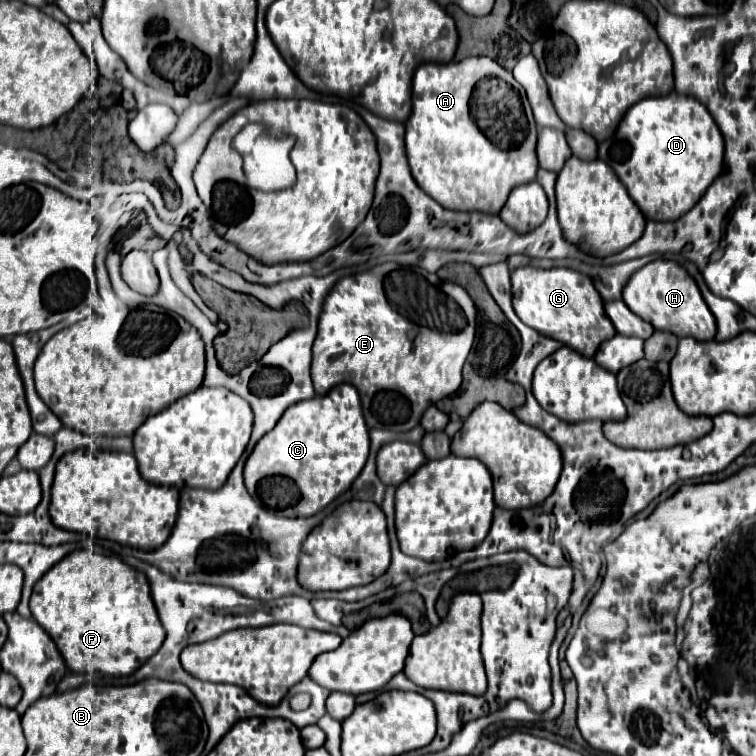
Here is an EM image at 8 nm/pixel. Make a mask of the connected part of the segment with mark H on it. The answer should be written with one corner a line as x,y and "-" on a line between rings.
652,261
644,269
636,271
626,283
622,299
632,313
648,321
654,329
670,331
676,337
694,337
696,341
710,341
716,335
716,319
708,305
704,305
698,285
672,261

